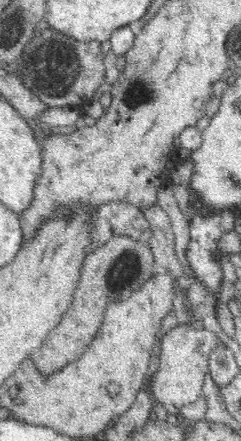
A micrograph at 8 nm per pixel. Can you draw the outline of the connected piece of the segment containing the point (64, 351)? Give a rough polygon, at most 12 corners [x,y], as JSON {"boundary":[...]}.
{"boundary":[[148,242],[86,254],[71,307],[32,355],[46,377],[80,357],[104,310],[156,273]]}

